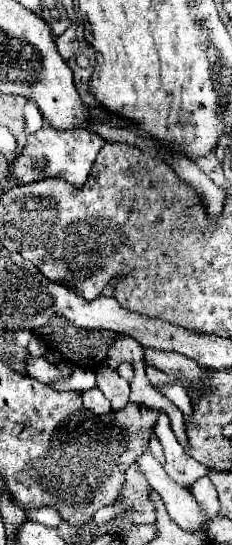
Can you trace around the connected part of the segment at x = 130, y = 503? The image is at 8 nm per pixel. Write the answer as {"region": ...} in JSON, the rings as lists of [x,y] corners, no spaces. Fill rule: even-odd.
{"region":[[[132,465],[126,471],[126,481],[124,481],[124,489],[122,495],[118,499],[116,505],[104,507],[98,513],[94,513],[94,521],[98,525],[118,517],[118,515],[126,515],[128,511],[136,509],[136,523],[146,523],[146,525],[154,525],[156,523],[156,507],[150,501],[150,493],[152,487],[146,481],[144,473],[140,471],[140,467]]]}

